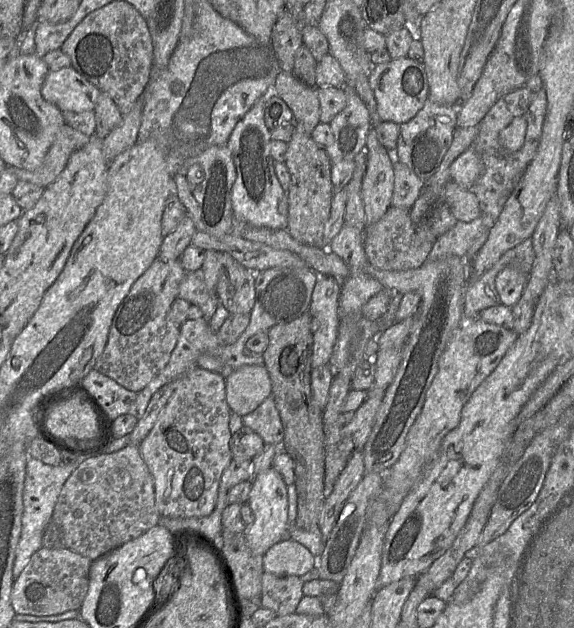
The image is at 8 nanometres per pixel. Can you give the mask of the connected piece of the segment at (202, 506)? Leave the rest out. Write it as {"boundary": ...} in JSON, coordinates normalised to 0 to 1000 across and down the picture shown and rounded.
{"boundary":[[[343,583],[298,608],[303,608],[303,624],[242,715],[268,764],[270,799],[279,823],[350,825],[375,811],[385,758],[406,731],[399,712],[404,656],[394,637],[394,602]]]}

